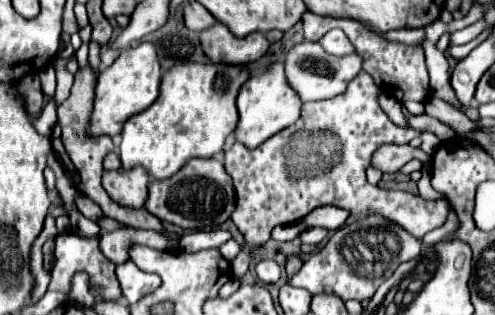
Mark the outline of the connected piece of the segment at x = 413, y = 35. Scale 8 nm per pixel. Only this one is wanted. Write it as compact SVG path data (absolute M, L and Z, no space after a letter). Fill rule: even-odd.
M417 28L417 30L393 30L393 32L387 32L387 34L379 34L387 40L395 40L395 42L403 42L403 44L419 44L423 42L425 38L425 32L423 28Z

